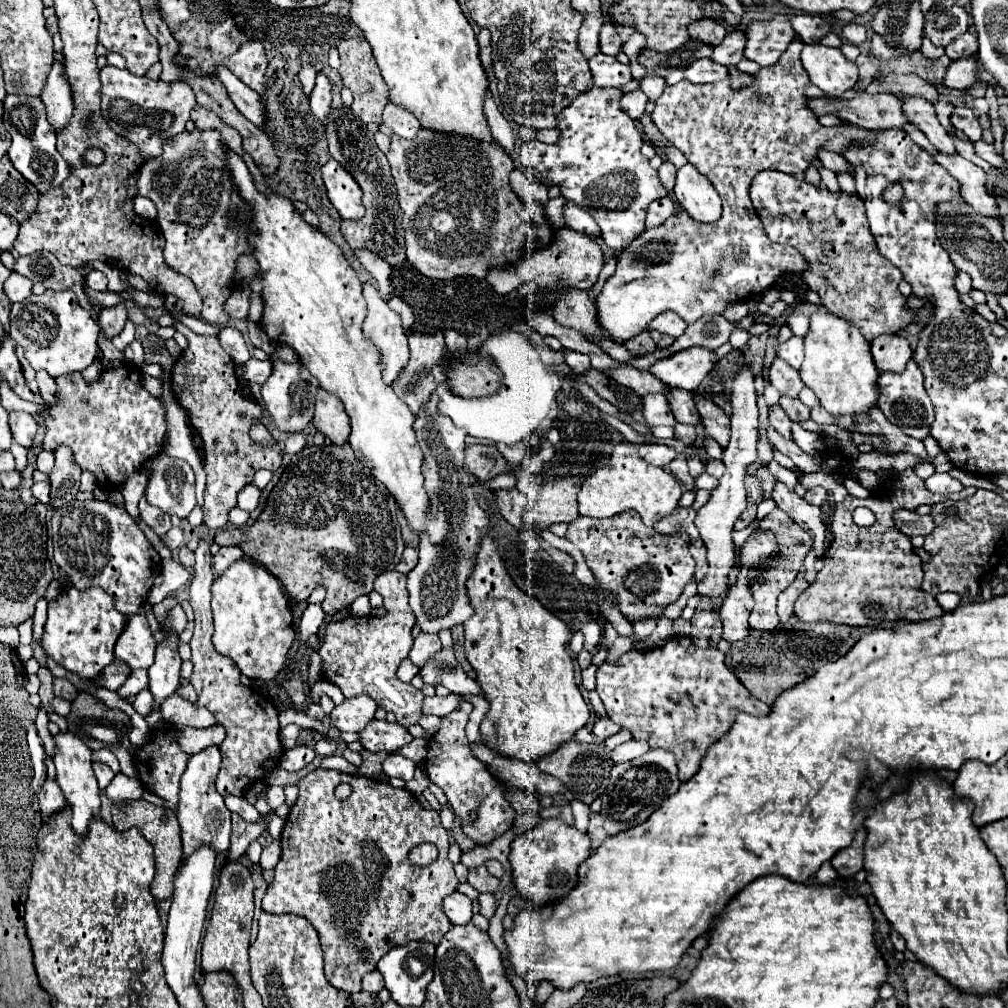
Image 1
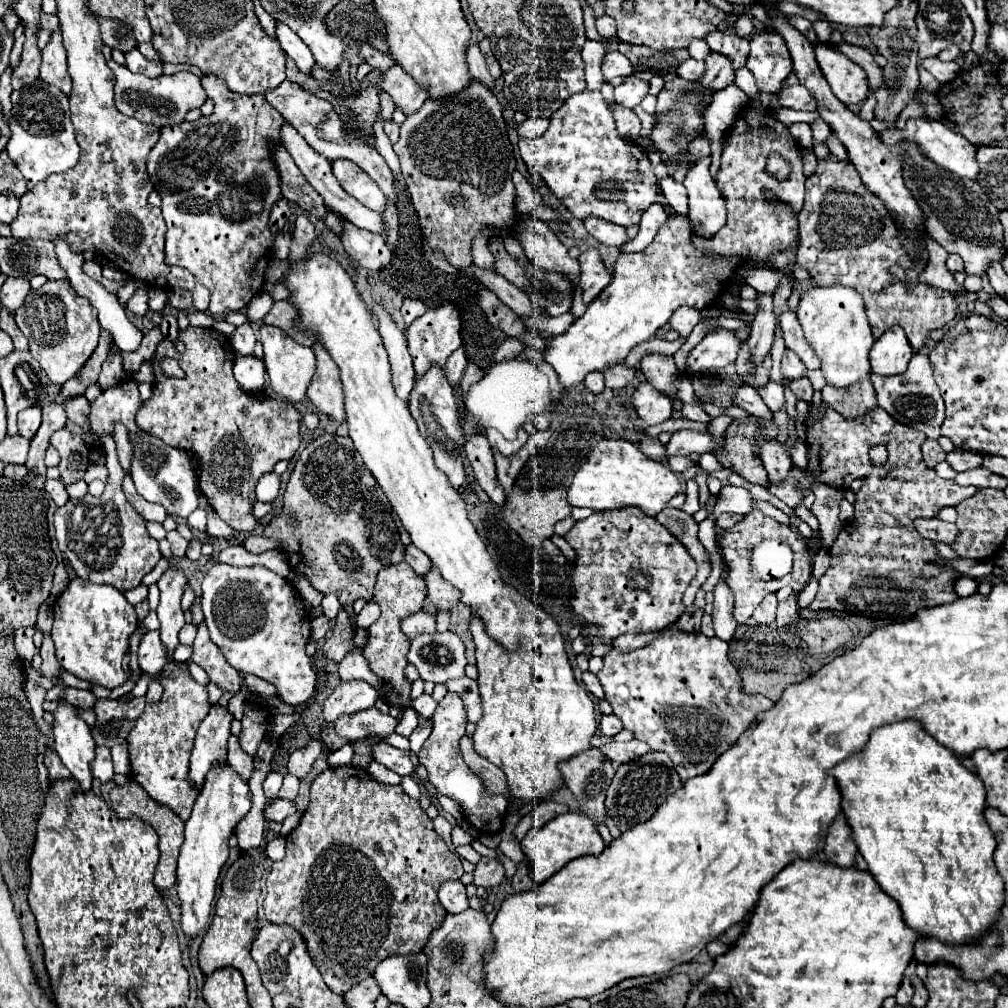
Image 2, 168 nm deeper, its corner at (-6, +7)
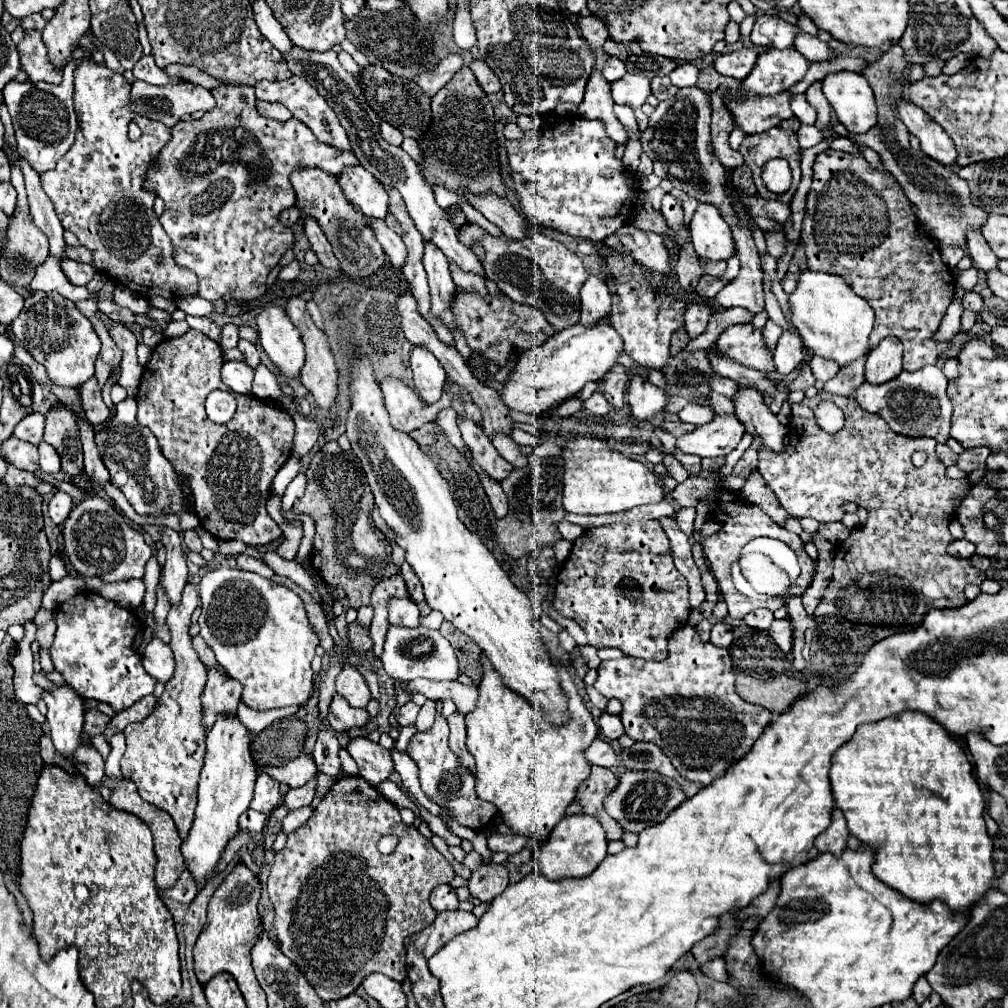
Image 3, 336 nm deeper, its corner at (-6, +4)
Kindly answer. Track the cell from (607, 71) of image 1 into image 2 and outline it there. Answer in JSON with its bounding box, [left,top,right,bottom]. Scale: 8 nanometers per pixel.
[602,52,632,80]

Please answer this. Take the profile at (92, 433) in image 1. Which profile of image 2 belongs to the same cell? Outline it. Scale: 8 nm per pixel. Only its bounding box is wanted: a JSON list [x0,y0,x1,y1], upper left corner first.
[90,380,142,440]

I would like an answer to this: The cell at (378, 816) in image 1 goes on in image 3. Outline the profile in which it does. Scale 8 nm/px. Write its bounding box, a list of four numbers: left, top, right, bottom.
[268,775,456,1001]

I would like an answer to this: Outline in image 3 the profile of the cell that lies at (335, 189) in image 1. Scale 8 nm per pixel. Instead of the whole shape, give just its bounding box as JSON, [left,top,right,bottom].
[338,165,388,219]

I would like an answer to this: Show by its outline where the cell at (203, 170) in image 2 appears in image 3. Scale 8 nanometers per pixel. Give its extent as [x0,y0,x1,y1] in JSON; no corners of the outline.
[144,85,358,303]

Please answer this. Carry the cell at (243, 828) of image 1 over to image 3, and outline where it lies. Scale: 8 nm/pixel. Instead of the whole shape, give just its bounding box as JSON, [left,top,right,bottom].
[284,779,316,811]

